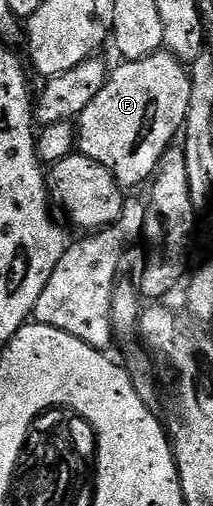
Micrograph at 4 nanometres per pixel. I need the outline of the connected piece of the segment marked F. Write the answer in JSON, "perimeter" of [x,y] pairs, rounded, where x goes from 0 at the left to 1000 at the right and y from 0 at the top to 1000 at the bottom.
{"perimeter":[[[756,101],[685,117],[582,121],[512,142],[479,180],[371,227],[371,300],[498,330],[568,368],[657,366],[737,340],[793,300],[789,285],[864,253],[887,211],[892,144],[812,105]]]}

